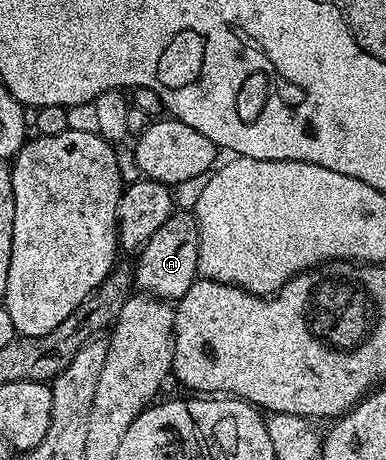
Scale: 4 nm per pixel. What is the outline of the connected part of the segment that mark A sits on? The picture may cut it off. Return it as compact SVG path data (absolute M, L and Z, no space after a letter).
M177 210L139 248L134 259L134 283L141 292L151 293L158 299L178 301L198 278L198 225L195 214Z

